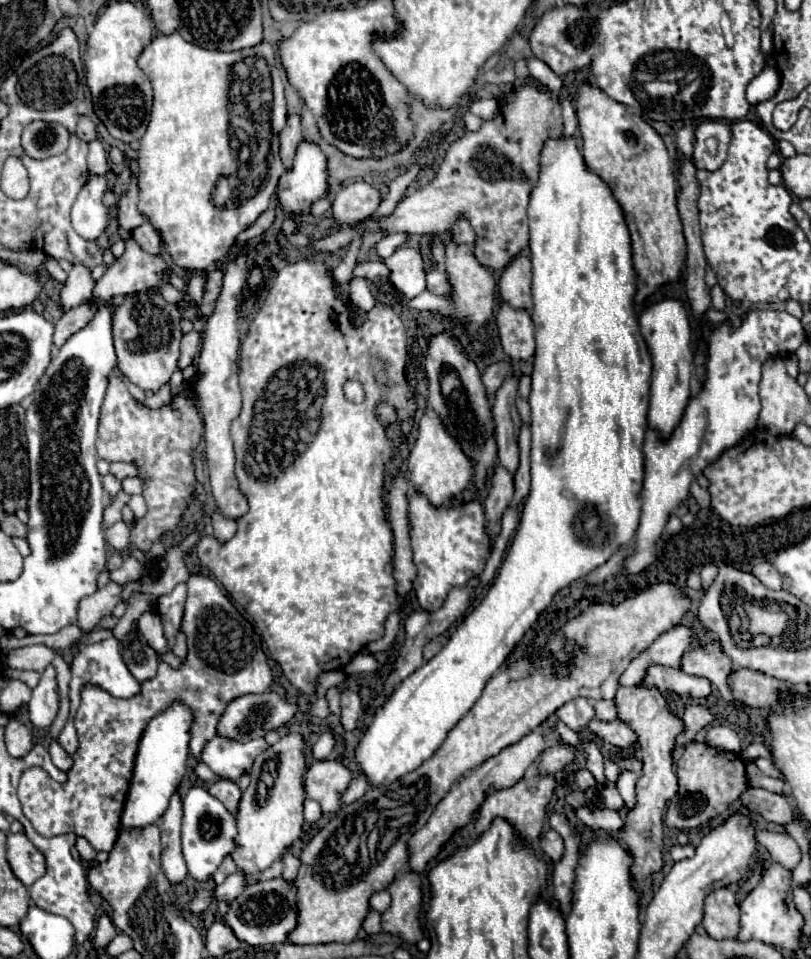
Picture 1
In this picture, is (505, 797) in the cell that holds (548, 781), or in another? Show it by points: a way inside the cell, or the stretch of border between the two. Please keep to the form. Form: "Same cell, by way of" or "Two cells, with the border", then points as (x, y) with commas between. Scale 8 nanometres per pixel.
Same cell, by way of (529, 803), (512, 800)

